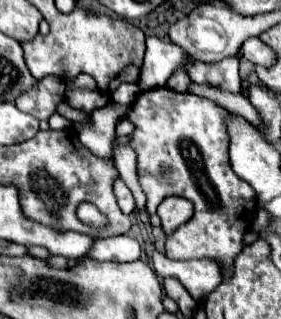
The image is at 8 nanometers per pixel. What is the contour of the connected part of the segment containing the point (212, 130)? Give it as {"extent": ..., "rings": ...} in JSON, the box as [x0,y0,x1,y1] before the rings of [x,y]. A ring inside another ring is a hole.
{"extent":[128,88,256,278],"rings":[[[154,88],[136,98],[134,110],[128,116],[136,126],[132,132],[132,148],[138,154],[138,176],[148,198],[148,214],[166,196],[184,196],[194,204],[192,218],[167,237],[166,256],[172,260],[218,258],[226,264],[224,278],[230,276],[234,256],[244,248],[242,236],[256,210],[254,188],[238,178],[230,166],[226,114],[224,108],[206,98],[188,92],[180,94],[170,88]],[[164,92],[172,94],[166,98]]]}

